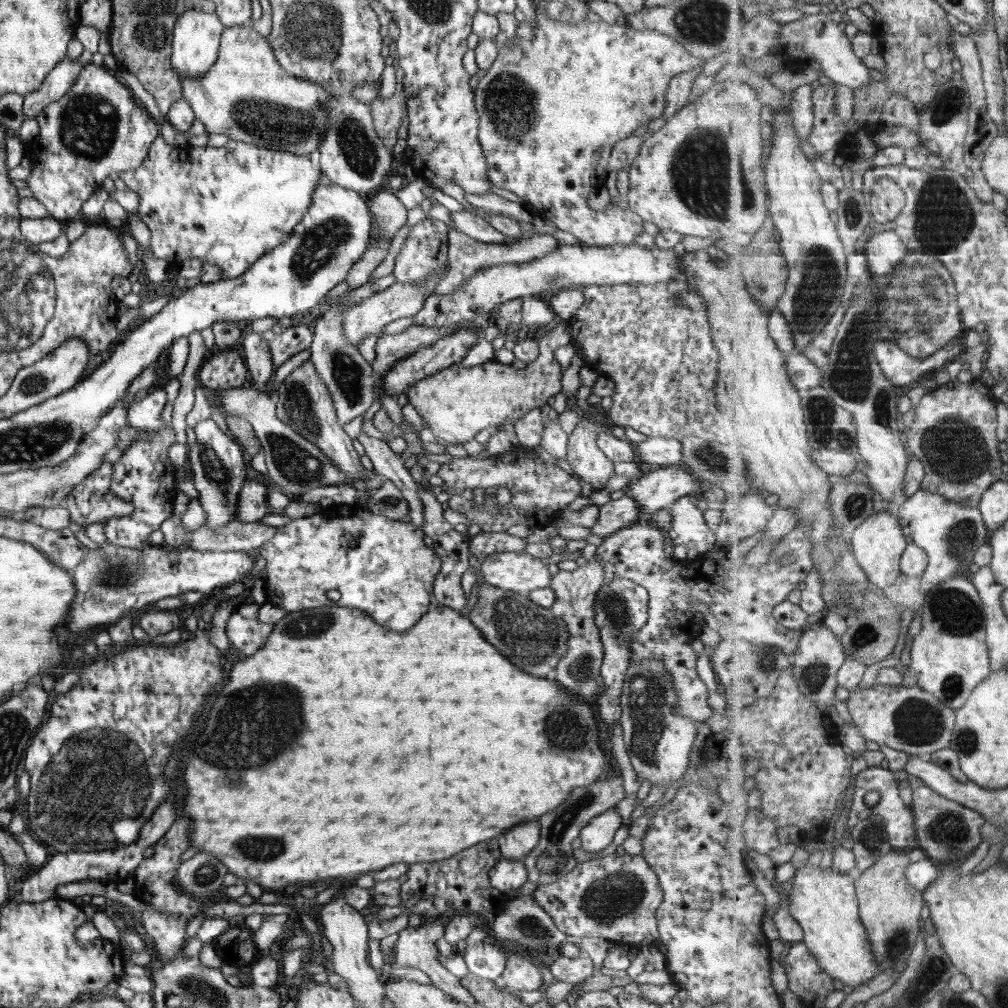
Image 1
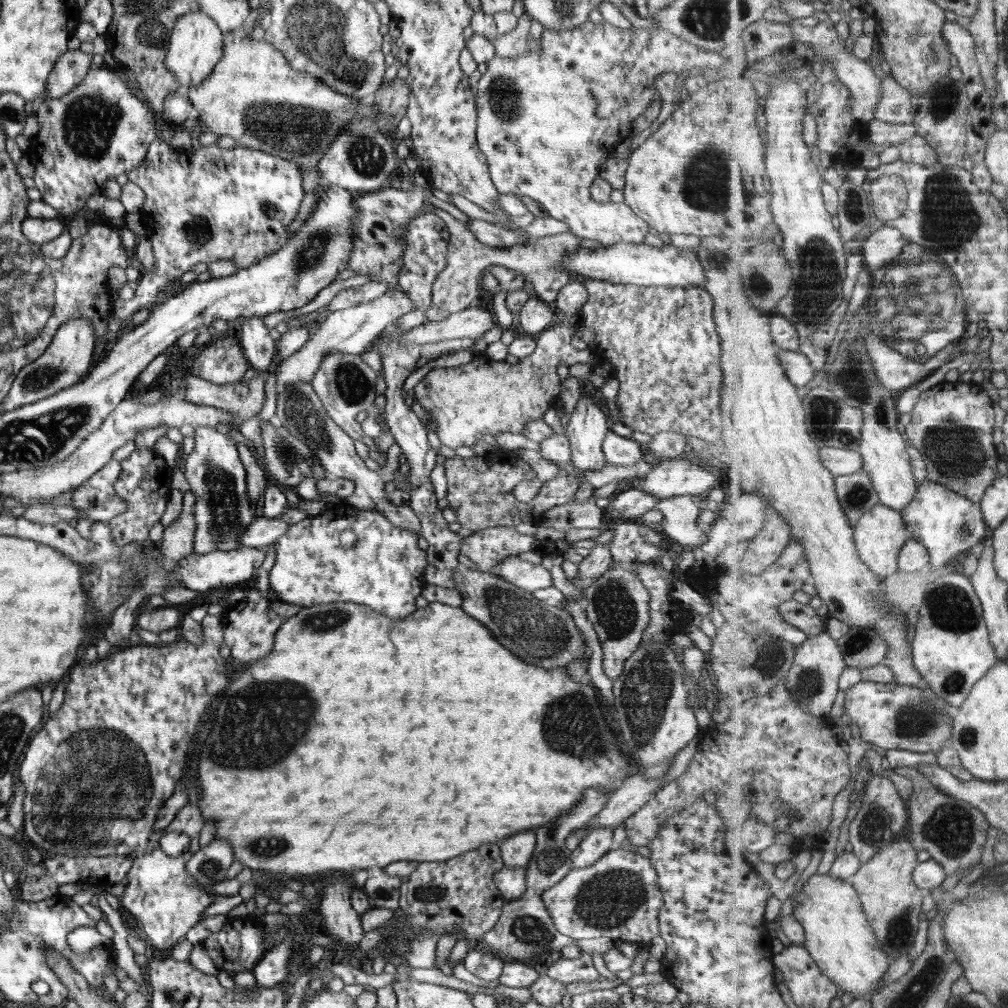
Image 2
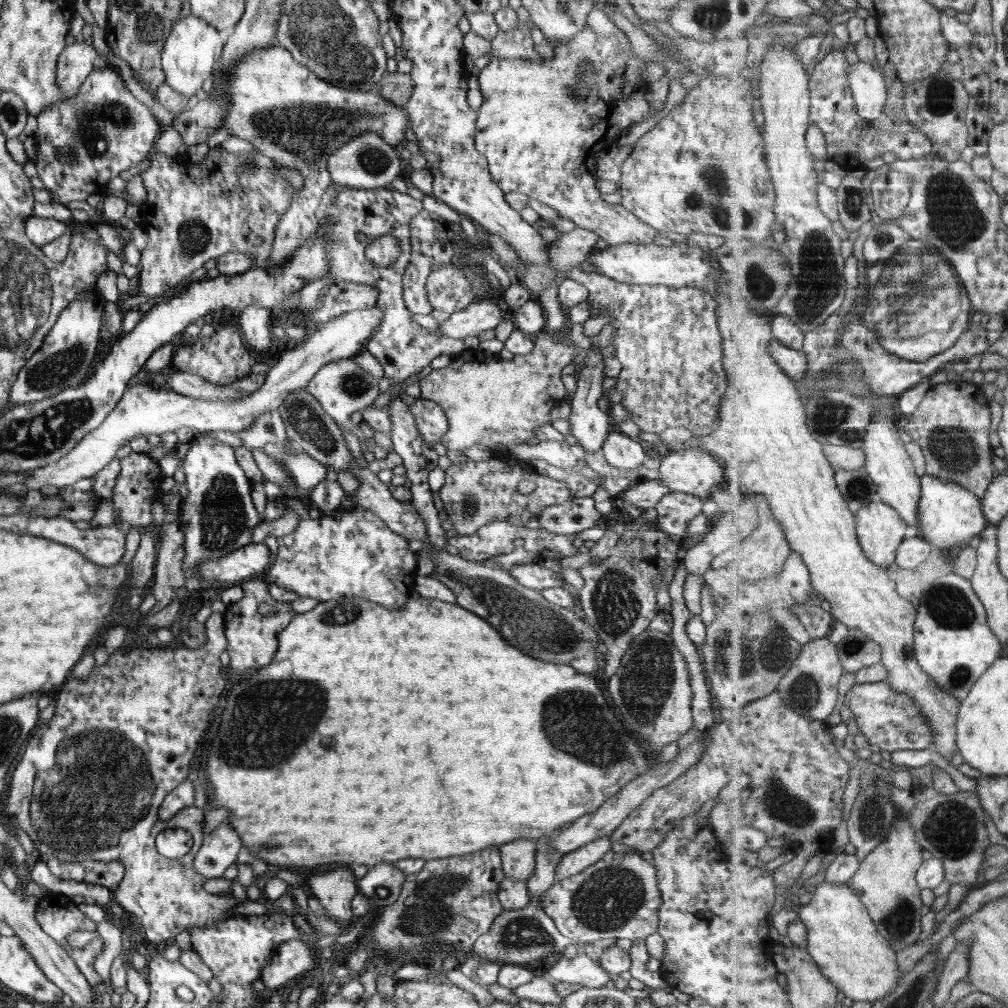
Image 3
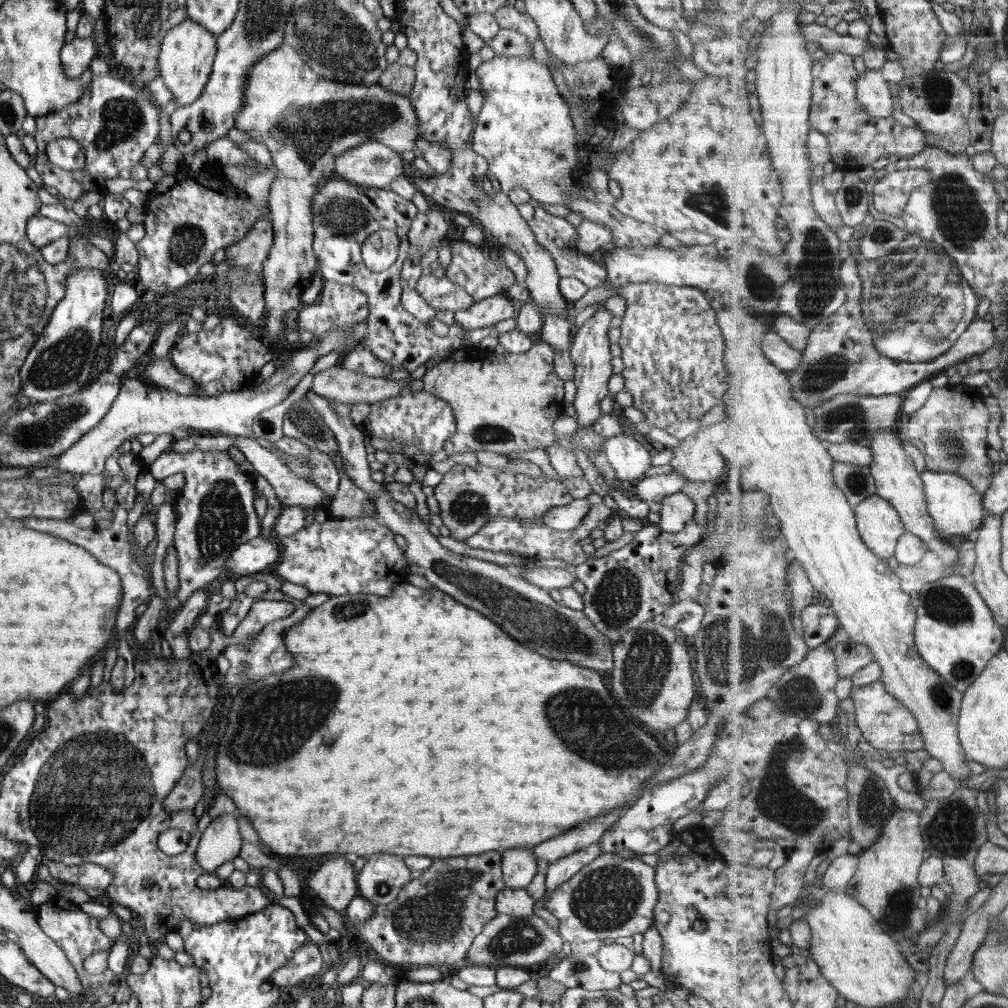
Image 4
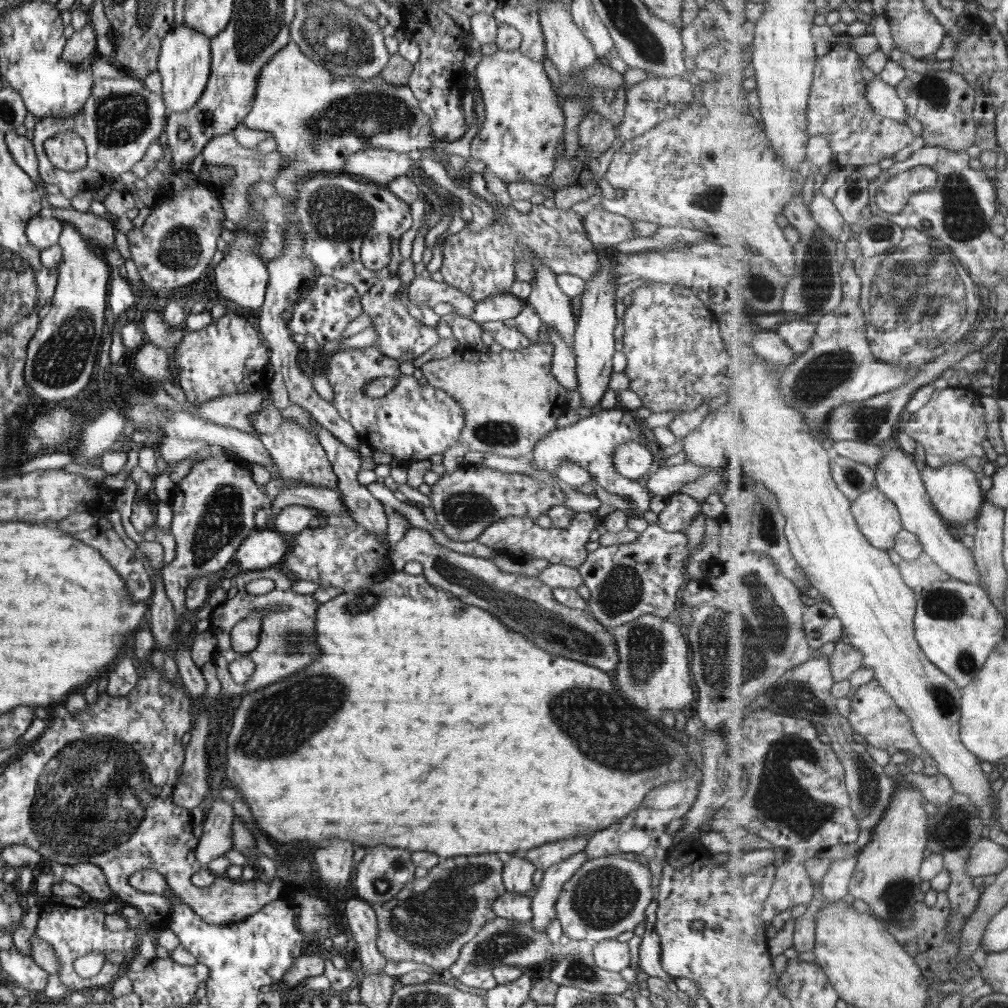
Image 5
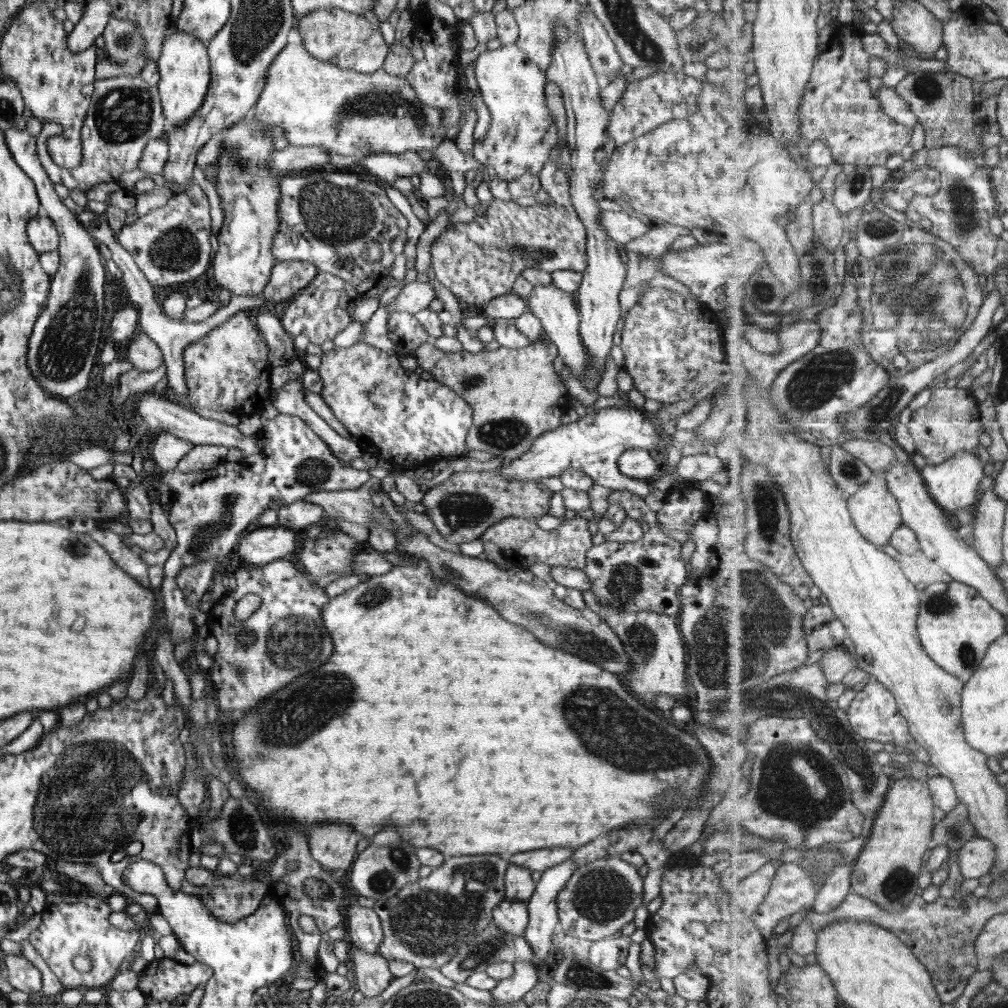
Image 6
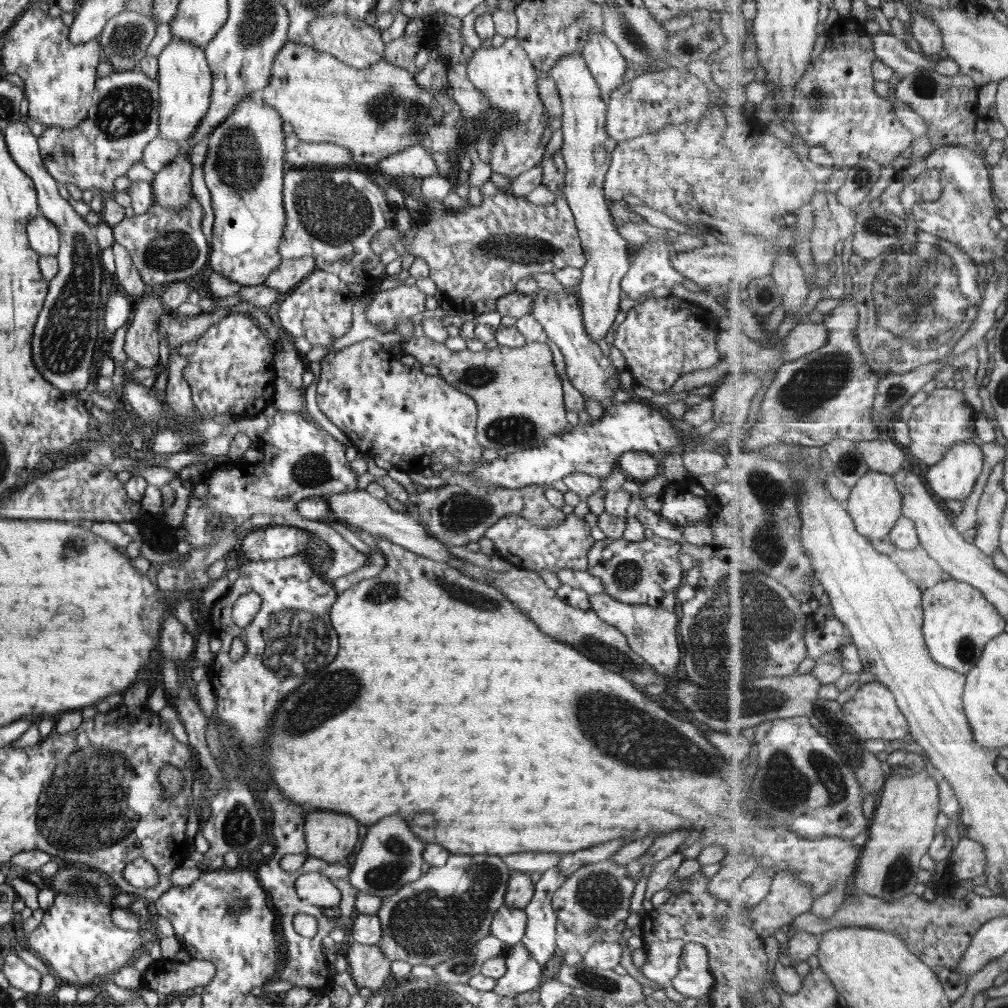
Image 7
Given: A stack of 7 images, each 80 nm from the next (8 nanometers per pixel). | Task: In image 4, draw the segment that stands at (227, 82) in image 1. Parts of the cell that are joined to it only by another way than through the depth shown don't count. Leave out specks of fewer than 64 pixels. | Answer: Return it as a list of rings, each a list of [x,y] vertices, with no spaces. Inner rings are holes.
[[[283,42],[270,55],[256,62],[249,72],[243,110],[237,116],[234,127],[250,134],[253,141],[266,144],[271,160],[277,168],[276,178],[271,183],[269,198],[269,210],[273,219],[273,245],[268,258],[262,263],[260,272],[266,284],[266,292],[263,292],[263,296],[268,310],[264,320],[263,339],[273,351],[279,352],[280,356],[286,356],[290,353],[285,350],[286,338],[282,330],[282,316],[285,316],[289,309],[294,309],[301,304],[300,295],[304,288],[310,285],[318,269],[312,248],[314,231],[311,208],[312,199],[317,193],[319,184],[334,178],[337,156],[371,139],[401,154],[406,150],[412,150],[416,146],[416,138],[421,136],[419,118],[409,95],[399,95],[389,91],[379,82],[368,86],[325,79],[302,61],[298,52],[292,50],[288,43]]]

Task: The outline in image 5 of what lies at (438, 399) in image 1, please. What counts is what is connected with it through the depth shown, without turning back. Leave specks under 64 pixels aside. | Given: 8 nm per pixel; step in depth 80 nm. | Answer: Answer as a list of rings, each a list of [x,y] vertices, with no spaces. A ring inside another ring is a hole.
[[[532,342],[521,351],[503,349],[502,352],[488,353],[488,360],[480,359],[480,353],[463,350],[461,354],[452,354],[445,358],[424,363],[418,375],[427,378],[432,388],[448,394],[456,400],[465,412],[465,425],[462,434],[444,454],[445,475],[450,475],[461,464],[466,452],[490,452],[510,458],[531,458],[535,444],[556,429],[556,420],[568,410],[565,389],[552,374],[551,364],[555,346],[548,343]]]

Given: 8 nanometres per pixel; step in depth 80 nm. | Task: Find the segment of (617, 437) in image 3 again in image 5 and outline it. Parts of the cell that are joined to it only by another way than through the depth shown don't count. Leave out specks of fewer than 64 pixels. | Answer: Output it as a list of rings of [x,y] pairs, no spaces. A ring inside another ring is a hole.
[[[631,440],[616,445],[613,465],[618,478],[636,481],[651,473],[658,464],[646,444]]]

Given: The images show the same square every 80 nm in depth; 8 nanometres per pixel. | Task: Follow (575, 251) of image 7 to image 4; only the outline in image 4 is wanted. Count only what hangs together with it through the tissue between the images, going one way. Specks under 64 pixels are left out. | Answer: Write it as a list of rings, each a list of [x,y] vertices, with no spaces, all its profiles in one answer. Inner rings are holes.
[[[536,207],[535,215],[527,220],[527,225],[533,232],[535,241],[552,255],[552,260],[556,263],[556,269],[561,278],[580,280],[587,288],[601,287],[607,282],[606,270],[596,260],[574,252],[574,249],[571,247],[571,242],[576,238],[577,227],[570,221],[567,221],[564,217],[550,214],[541,207]],[[458,234],[450,241],[452,262],[446,268],[445,276],[452,280],[452,283],[460,285],[468,295],[472,296],[475,301],[479,301],[495,295],[500,295],[500,292],[507,291],[515,283],[516,279],[510,268],[504,262],[504,256],[500,252],[501,247],[494,236],[486,234],[481,247],[472,245],[469,241]]]

